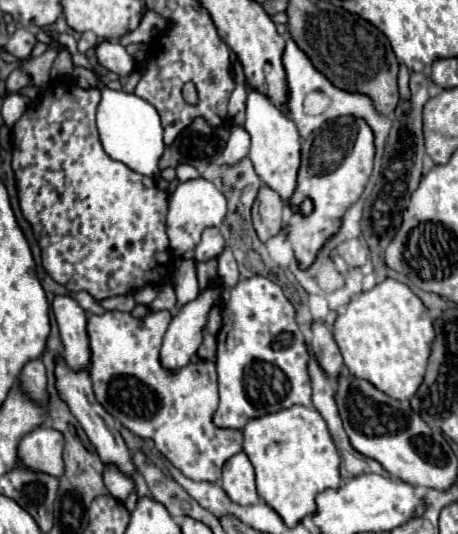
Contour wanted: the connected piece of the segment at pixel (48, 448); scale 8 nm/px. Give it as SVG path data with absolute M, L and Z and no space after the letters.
M38 426L30 434L26 434L20 442L18 454L24 466L30 470L42 470L50 476L60 478L64 474L64 436L62 432L50 426Z

